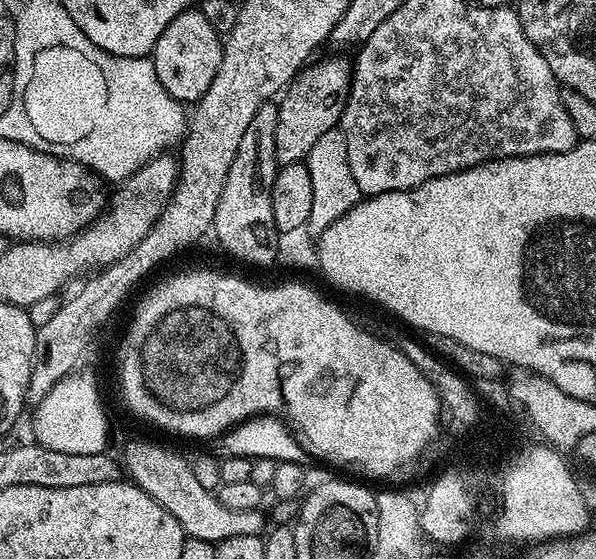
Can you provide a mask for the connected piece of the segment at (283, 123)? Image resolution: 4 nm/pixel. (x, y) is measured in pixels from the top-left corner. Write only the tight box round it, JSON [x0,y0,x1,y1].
[274,54,354,165]

